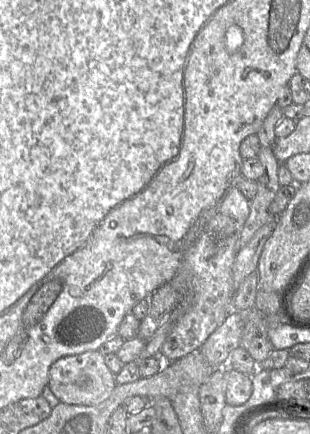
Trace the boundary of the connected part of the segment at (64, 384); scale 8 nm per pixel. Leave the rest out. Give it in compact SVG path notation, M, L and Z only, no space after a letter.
M100 350L71 355L55 361L49 371L48 386L61 403L94 406L106 400L117 386L116 375L109 369Z

